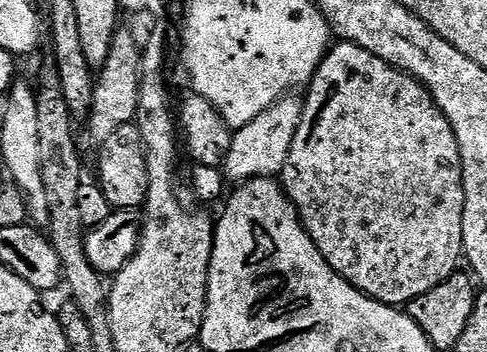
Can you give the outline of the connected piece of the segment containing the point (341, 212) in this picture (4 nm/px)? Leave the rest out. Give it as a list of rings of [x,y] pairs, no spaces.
[[[344,41],[330,46],[324,59],[317,67],[313,78],[307,84],[309,96],[304,96],[301,108],[299,129],[295,133],[295,141],[291,141],[291,153],[287,153],[287,161],[279,172],[279,182],[285,189],[285,196],[297,207],[301,224],[315,241],[319,253],[331,265],[333,271],[338,271],[352,287],[358,287],[364,295],[377,299],[381,303],[400,308],[407,305],[415,297],[435,289],[447,277],[458,270],[457,262],[463,259],[463,173],[459,161],[459,145],[455,141],[455,133],[447,121],[447,117],[437,107],[436,101],[429,96],[428,89],[418,79],[405,74],[397,67],[387,65],[375,53],[367,53],[354,43]]]

